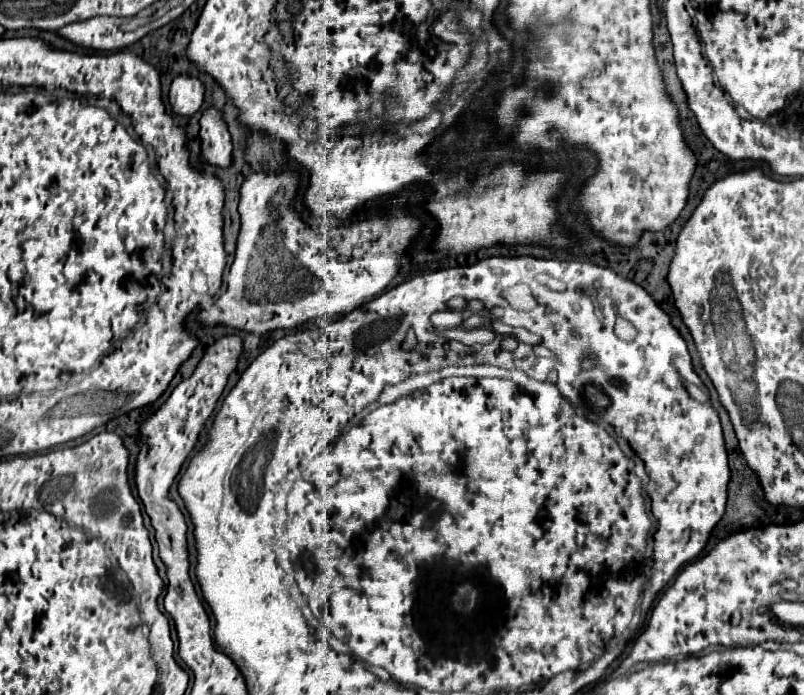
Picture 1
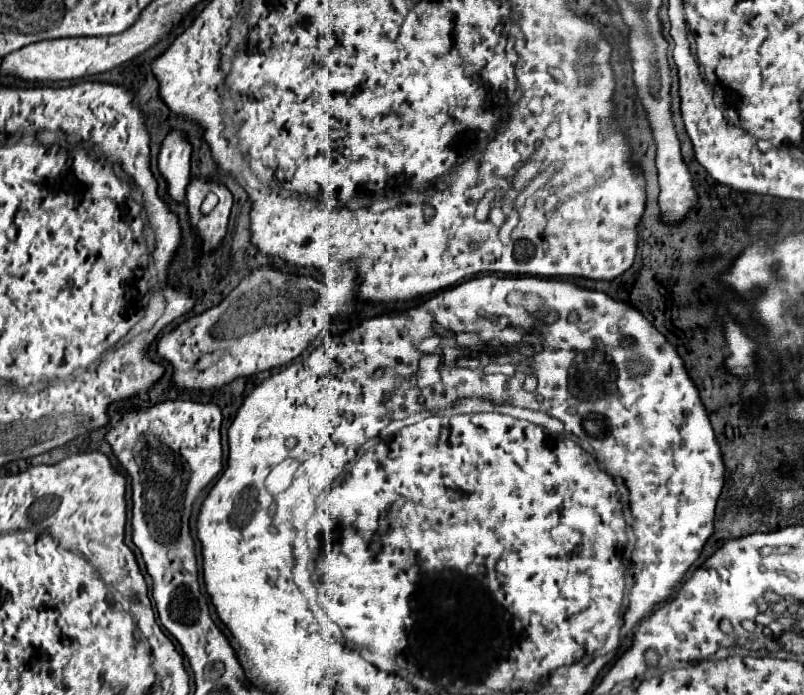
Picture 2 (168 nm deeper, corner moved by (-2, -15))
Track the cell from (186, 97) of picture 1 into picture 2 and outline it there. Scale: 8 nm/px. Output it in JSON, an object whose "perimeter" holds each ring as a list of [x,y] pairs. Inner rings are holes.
{"perimeter":[[[171,132],[163,144],[161,152],[157,156],[157,168],[161,176],[165,178],[167,194],[181,204],[185,200],[185,190],[189,184],[189,156],[191,156],[191,144],[185,140],[181,132]]]}

